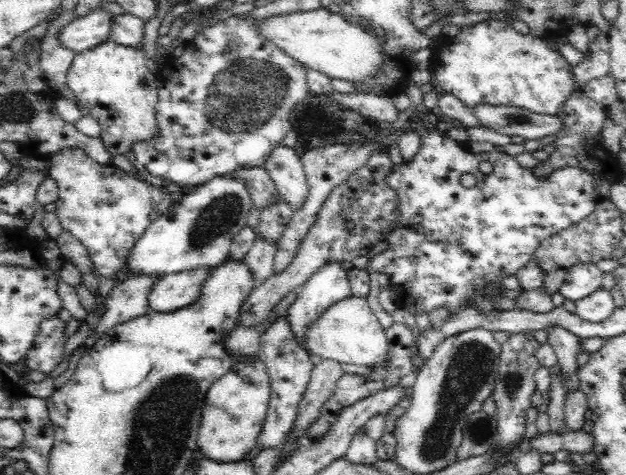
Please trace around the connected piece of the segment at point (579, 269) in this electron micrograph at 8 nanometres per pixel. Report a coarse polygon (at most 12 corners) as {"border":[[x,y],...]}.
{"border":[[596,264],[572,266],[559,292],[570,301],[600,289]]}

